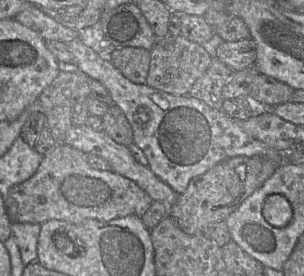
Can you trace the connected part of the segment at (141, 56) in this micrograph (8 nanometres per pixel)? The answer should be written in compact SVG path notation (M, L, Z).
M139 47L110 50L110 60L128 79L137 84L145 84L154 48L150 51Z

